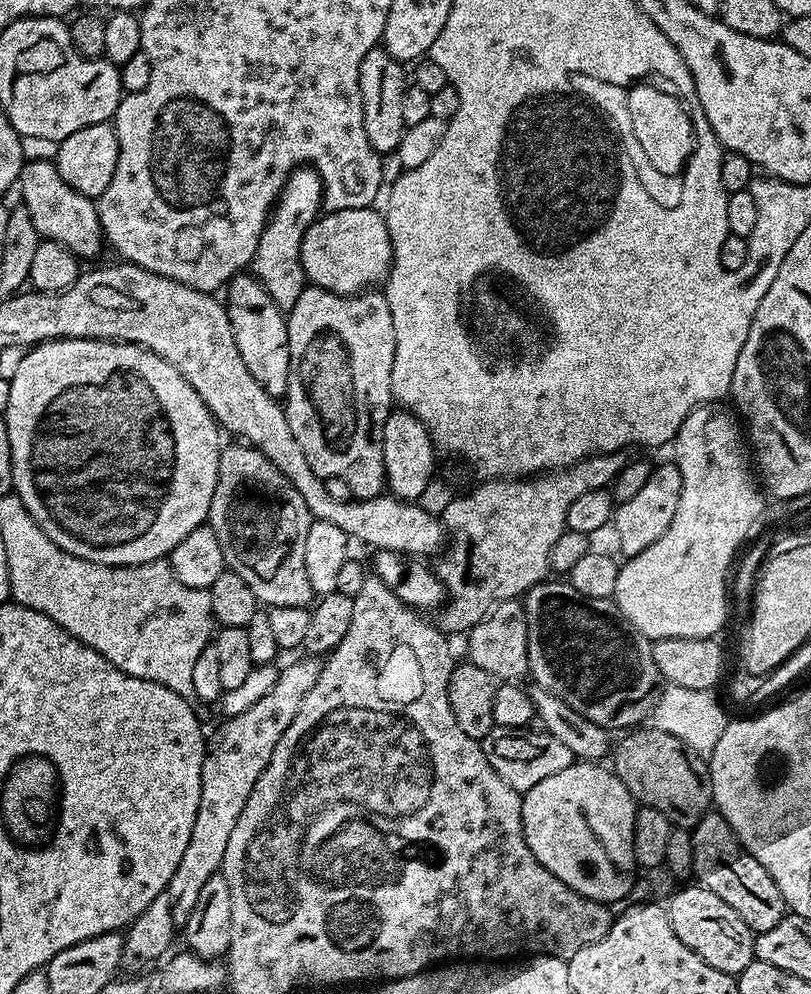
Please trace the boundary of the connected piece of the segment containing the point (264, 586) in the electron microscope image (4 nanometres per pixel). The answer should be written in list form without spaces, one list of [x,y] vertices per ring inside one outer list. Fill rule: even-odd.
[[[247,442],[225,443],[220,449],[218,478],[214,486],[214,498],[210,502],[206,523],[212,527],[218,537],[218,546],[222,546],[222,558],[227,571],[238,574],[250,590],[254,590],[261,605],[274,606],[308,606],[313,603],[314,593],[310,578],[306,578],[306,530],[310,523],[310,513],[302,494],[256,448]]]

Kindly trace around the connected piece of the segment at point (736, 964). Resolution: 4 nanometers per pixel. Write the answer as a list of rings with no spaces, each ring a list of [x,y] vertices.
[[[692,882],[689,888],[680,888],[669,898],[666,911],[670,926],[674,926],[674,934],[678,934],[702,962],[714,966],[714,970],[722,970],[727,976],[736,978],[750,966],[754,959],[754,934],[746,922],[742,922],[742,918],[714,894],[714,890],[706,890],[698,882]]]

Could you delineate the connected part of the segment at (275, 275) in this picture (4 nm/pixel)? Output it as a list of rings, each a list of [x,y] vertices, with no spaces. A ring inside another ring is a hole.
[[[301,166],[288,175],[280,199],[276,201],[262,230],[262,238],[258,238],[258,250],[254,250],[254,258],[250,265],[251,275],[264,287],[266,294],[274,298],[274,302],[283,313],[289,312],[298,302],[302,290],[306,287],[306,277],[300,251],[302,238],[308,227],[317,220],[322,212],[324,183],[320,180],[315,168]]]

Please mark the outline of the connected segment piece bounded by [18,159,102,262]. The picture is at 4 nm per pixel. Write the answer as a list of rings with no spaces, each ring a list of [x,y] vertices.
[[[29,159],[20,171],[18,192],[19,188],[20,196],[24,199],[21,200],[22,207],[30,214],[30,222],[34,222],[34,230],[38,230],[41,238],[66,246],[66,250],[84,262],[99,254],[102,233],[93,197],[83,196],[73,188],[68,188],[51,159]]]

